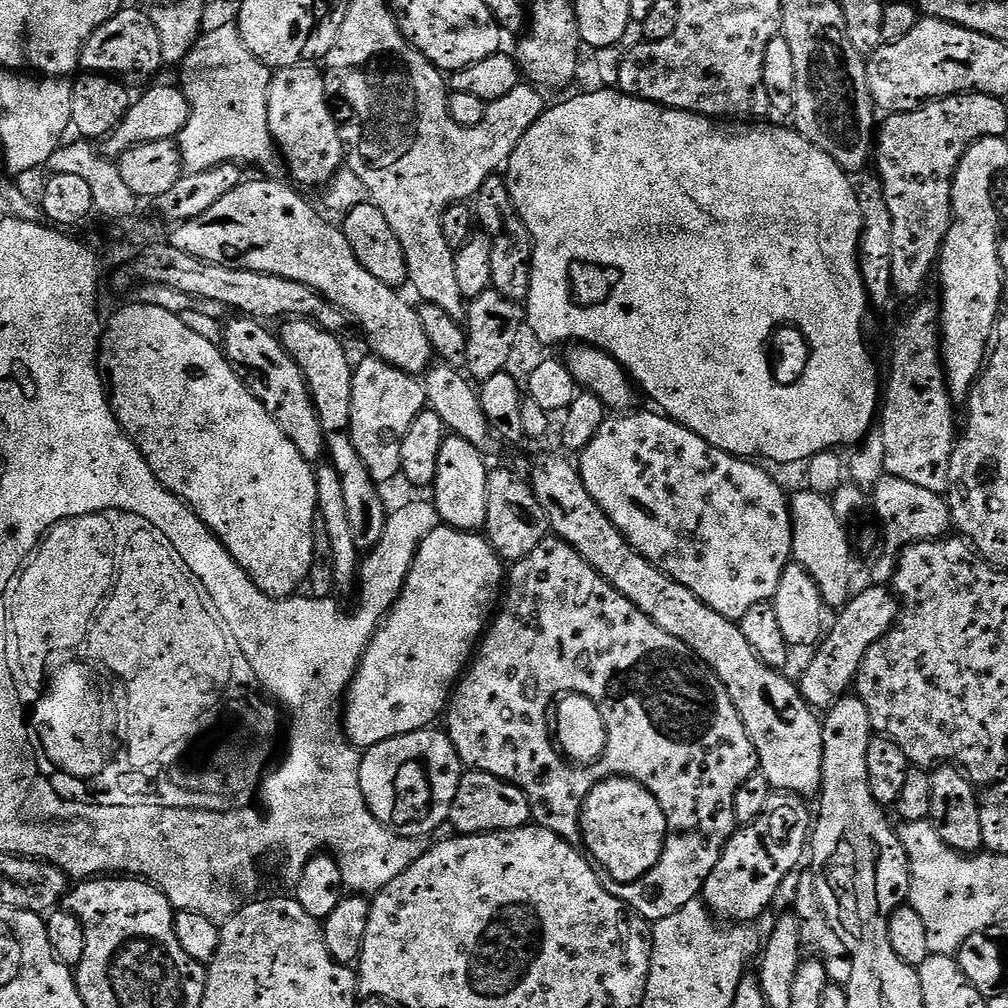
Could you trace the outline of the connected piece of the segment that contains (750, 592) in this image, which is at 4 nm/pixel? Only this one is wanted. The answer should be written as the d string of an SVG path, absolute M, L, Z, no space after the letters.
M636 410L631 414L612 414L605 419L602 430L594 438L594 442L590 442L590 446L586 446L583 452L579 453L578 467L582 482L586 490L590 490L590 498L594 498L598 506L602 506L610 522L618 526L618 530L634 546L634 550L641 552L655 568L662 569L670 578L682 582L682 586L694 590L694 594L698 594L698 598L702 598L702 602L706 602L710 610L738 622L744 617L746 610L750 610L750 606L771 601L773 594L778 590L778 582L786 566L792 560L792 513L789 497L786 492L784 496L783 490L759 468L759 463L748 458L732 456L710 446L710 442L706 442L678 421L669 420L659 411L640 411Z

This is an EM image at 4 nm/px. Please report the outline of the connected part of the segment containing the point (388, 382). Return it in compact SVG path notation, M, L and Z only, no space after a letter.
M368 354L361 364L355 365L352 374L352 397L350 398L350 434L354 442L354 450L358 450L358 455L362 457L362 462L366 462L366 470L377 482L392 480L395 476L401 475L402 464L402 444L406 442L406 434L418 418L420 412L425 411L428 399L424 393L423 383L415 375L398 370L390 366L384 360L378 360L375 356Z

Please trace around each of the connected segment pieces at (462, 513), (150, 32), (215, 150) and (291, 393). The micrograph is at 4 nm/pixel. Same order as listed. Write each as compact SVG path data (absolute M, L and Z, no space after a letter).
M445 435L438 456L438 470L434 485L434 503L441 521L449 528L463 532L480 532L488 523L488 478L490 467L484 461L485 453L475 448L466 438Z
M131 6L121 8L106 22L102 22L102 26L95 28L80 51L80 68L85 73L110 76L128 86L144 86L155 81L159 77L156 75L160 67L165 67L165 64L162 42L151 15Z
M190 116L179 134L178 143L184 167L189 172L210 170L220 164L243 162L245 165L257 164L264 171L261 173L270 180L284 180L286 176L286 165L278 155L278 149L268 129L268 116Z
M237 315L222 328L222 351L231 362L241 382L262 402L274 422L294 442L294 446L309 462L325 459L324 431L308 389L308 380L302 374L298 362L285 350L275 331L267 332L261 321Z

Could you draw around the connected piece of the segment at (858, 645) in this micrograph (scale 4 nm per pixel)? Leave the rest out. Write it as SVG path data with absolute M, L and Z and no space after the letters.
M867 586L855 593L848 601L845 608L839 609L836 621L832 629L826 634L826 638L821 640L818 647L811 653L812 661L804 668L804 673L798 676L798 687L802 698L810 707L817 710L827 710L832 707L844 696L849 695L854 681L860 675L860 668L864 664L866 654L874 642L883 638L891 628L896 627L897 620L902 615L902 607L896 601L896 596L888 586Z

